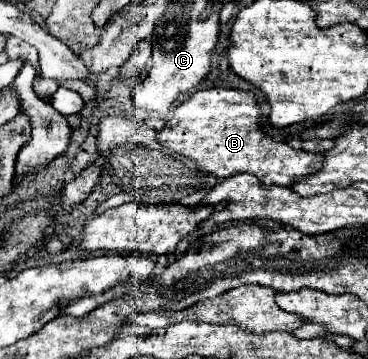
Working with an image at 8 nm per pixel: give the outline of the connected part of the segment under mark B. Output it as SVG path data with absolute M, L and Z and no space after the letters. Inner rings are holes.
M205 89L175 107L173 119L165 121L157 139L161 145L193 159L197 167L219 179L235 173L251 173L259 179L275 179L281 175L281 185L291 187L297 179L313 175L323 167L321 153L293 149L285 141L273 139L261 129L259 117L261 111L251 91Z

